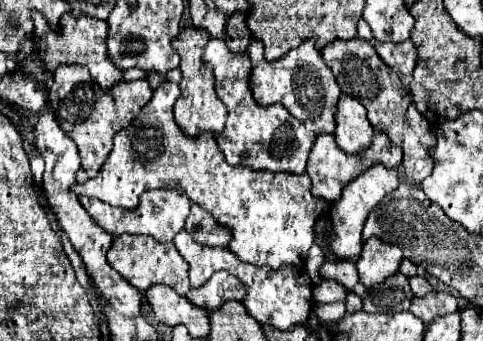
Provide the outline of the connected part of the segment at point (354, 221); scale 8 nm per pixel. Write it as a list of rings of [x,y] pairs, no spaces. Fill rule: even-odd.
[[[374,164],[370,166],[366,172],[362,172],[362,176],[358,176],[356,180],[352,180],[344,192],[342,198],[332,204],[332,238],[330,238],[330,250],[340,258],[340,260],[352,260],[358,258],[360,250],[362,250],[362,228],[364,222],[370,214],[370,210],[392,190],[398,188],[398,170],[390,170],[382,164]]]

